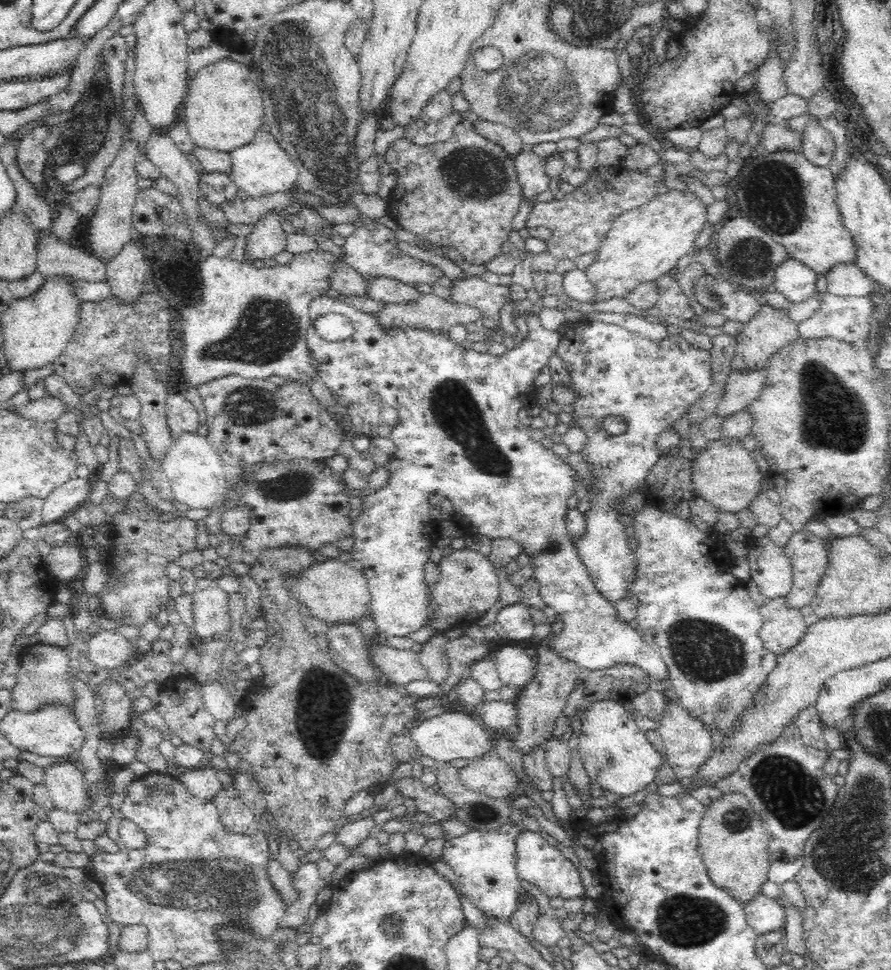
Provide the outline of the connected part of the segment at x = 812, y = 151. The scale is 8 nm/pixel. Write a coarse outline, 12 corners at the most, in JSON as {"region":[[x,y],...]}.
{"region":[[820,119],[801,134],[802,153],[817,168],[829,167],[836,143]]}

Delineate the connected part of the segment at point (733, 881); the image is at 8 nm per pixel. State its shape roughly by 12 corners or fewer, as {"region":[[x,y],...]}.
{"region":[[746,795],[712,800],[700,856],[741,905],[768,880],[769,838]]}

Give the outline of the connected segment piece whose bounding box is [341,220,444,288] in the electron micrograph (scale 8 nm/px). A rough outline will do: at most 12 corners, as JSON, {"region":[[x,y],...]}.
{"region":[[374,220],[341,246],[364,278],[416,288],[444,276],[400,251],[392,229]]}

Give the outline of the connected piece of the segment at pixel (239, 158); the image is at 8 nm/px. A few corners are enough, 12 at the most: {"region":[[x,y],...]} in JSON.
{"region":[[261,128],[230,152],[231,180],[249,198],[288,192],[298,166]]}

